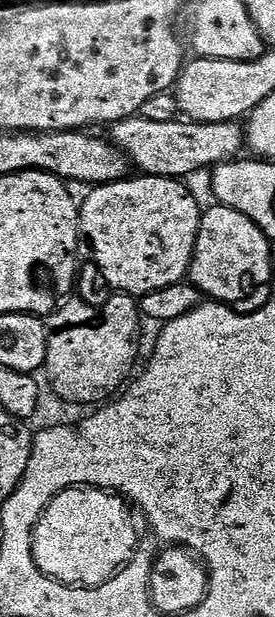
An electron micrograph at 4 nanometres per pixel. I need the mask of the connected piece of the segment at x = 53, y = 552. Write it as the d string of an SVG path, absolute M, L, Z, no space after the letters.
M74 483L55 489L41 505L29 534L34 568L69 592L87 592L110 583L139 550L140 533L131 512L129 502L111 489Z

